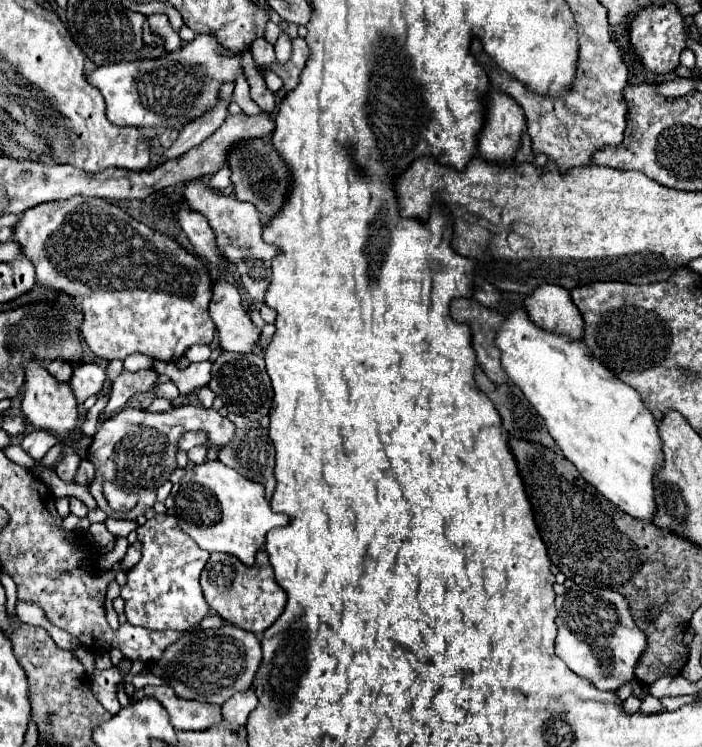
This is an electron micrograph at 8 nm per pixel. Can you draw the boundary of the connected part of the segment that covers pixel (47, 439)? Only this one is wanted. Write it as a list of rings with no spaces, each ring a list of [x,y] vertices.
[[[33,431],[27,433],[21,441],[21,447],[35,459],[41,461],[45,457],[45,453],[57,443],[57,439],[53,439],[53,435],[49,435],[47,431]]]

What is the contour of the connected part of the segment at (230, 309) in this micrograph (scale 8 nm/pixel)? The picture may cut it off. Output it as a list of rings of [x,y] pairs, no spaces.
[[[215,283],[209,303],[211,319],[217,327],[221,349],[233,353],[251,353],[263,339],[261,329],[249,319],[241,307],[241,295],[231,283]]]

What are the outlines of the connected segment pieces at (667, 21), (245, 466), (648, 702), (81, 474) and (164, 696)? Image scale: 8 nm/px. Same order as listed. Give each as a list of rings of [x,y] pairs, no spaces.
[[[673,3],[663,7],[647,7],[645,11],[637,13],[629,29],[631,45],[643,59],[643,67],[655,75],[671,73],[679,65],[679,53],[685,49],[685,31],[683,31],[683,17]]]
[[[229,415],[229,419],[235,425],[235,435],[233,435],[233,443],[229,443],[229,447],[219,447],[217,449],[217,459],[229,467],[233,467],[235,471],[239,471],[243,477],[259,481],[265,485],[265,495],[267,499],[271,499],[273,491],[275,491],[275,477],[273,477],[273,467],[275,467],[275,449],[273,443],[269,439],[269,431],[265,427],[261,427],[257,421],[249,421],[241,415]]]
[[[647,695],[647,699],[643,699],[643,703],[641,703],[641,713],[645,713],[645,715],[659,713],[661,709],[663,709],[661,701],[659,701],[659,699],[655,699],[655,697],[651,697],[651,695]]]
[[[83,459],[81,465],[79,465],[79,471],[75,473],[75,483],[79,483],[79,485],[89,485],[89,483],[93,481],[93,477],[95,477],[93,465],[91,465],[87,459]]]
[[[167,685],[159,687],[143,687],[135,689],[131,699],[139,701],[143,697],[153,697],[157,699],[169,713],[169,721],[177,731],[203,731],[211,725],[221,723],[221,707],[209,705],[209,703],[199,703],[199,701],[187,701],[187,699],[177,699],[173,689]]]

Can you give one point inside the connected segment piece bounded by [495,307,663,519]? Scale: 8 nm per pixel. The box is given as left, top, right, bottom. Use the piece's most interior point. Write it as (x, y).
(599, 423)

